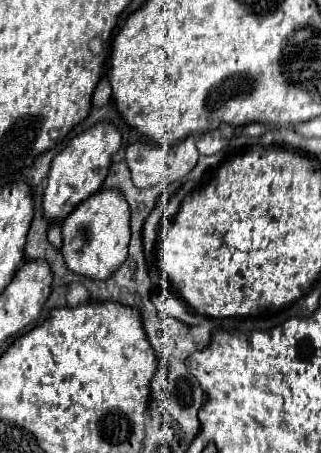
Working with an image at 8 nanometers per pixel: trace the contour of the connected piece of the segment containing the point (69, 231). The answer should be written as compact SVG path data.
M101 190L93 198L81 202L81 206L77 206L73 214L69 214L69 218L61 224L61 234L61 254L67 268L79 276L107 280L127 260L129 206L125 206L125 198L121 198L117 190Z

